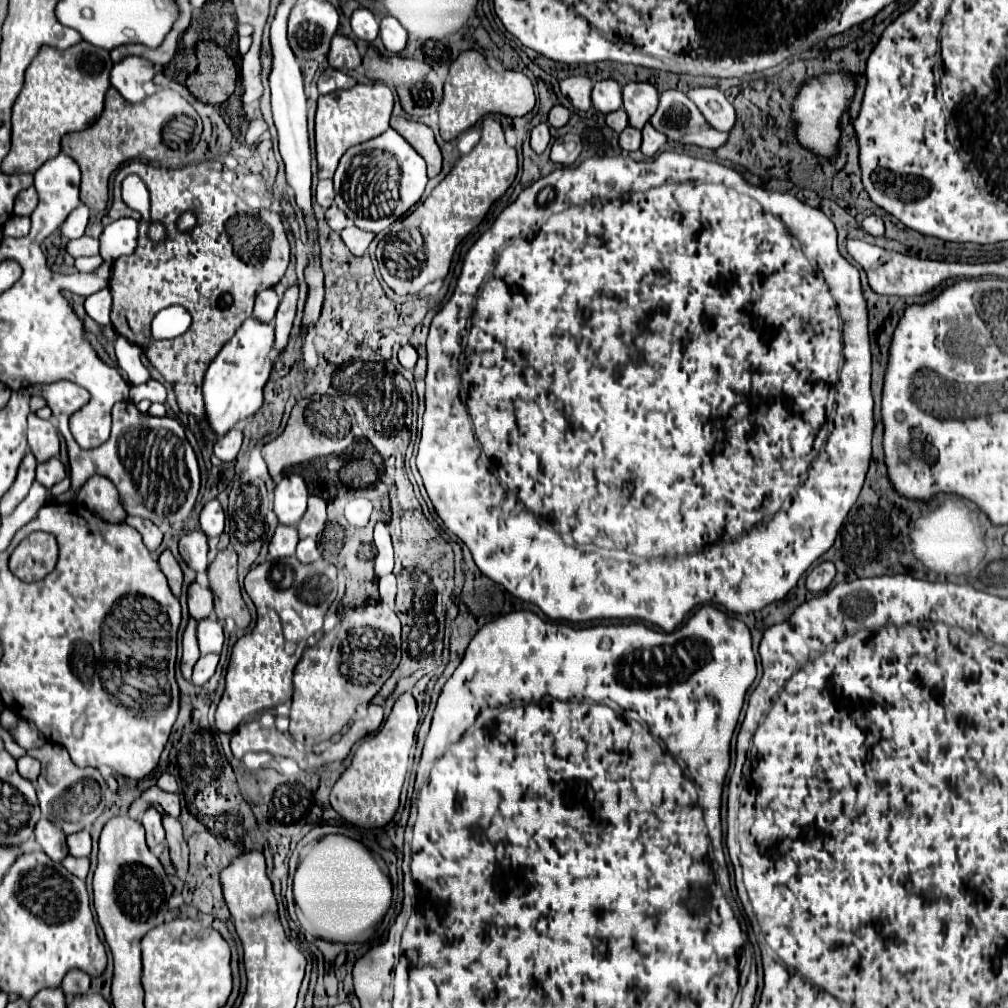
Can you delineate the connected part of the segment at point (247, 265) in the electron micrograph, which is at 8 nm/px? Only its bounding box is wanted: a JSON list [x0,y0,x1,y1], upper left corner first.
[103,160,291,422]

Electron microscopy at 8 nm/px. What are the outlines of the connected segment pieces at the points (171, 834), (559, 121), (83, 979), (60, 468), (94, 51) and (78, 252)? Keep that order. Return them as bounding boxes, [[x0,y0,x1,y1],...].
[[163,812,189,874],[547,104,571,128],[61,970,91,998],[37,458,67,490],[1,42,113,174],[67,236,99,258]]

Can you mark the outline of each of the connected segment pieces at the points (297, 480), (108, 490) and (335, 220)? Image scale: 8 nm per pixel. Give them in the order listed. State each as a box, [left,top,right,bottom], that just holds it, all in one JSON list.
[[275,476,309,526],[77,474,127,522],[325,206,345,230]]

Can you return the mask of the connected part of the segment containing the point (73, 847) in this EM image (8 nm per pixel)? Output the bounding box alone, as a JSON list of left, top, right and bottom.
[67,830,91,856]

